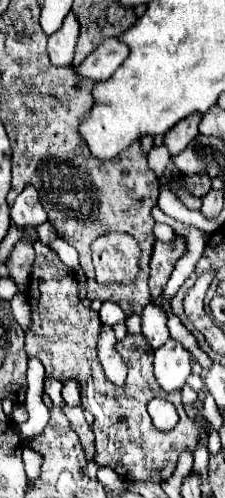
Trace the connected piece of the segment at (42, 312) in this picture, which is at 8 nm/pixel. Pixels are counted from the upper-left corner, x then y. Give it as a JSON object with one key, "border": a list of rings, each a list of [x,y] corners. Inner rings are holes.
{"border":[[[40,240],[34,244],[36,250],[36,260],[34,260],[34,268],[32,268],[32,276],[30,276],[30,286],[28,286],[28,304],[32,310],[32,324],[30,328],[24,332],[24,352],[30,358],[38,358],[44,368],[46,368],[46,378],[58,378],[58,380],[66,380],[66,378],[76,378],[80,384],[80,404],[84,410],[88,410],[94,416],[94,424],[92,424],[92,432],[96,434],[96,456],[94,462],[98,466],[108,466],[112,468],[116,474],[120,474],[120,478],[124,480],[152,480],[152,482],[164,482],[172,476],[172,472],[176,470],[178,464],[178,456],[184,450],[194,452],[202,430],[188,418],[188,414],[184,412],[182,400],[180,400],[180,392],[164,392],[158,384],[156,378],[152,376],[152,348],[148,348],[148,342],[144,340],[142,334],[134,334],[134,336],[126,336],[124,340],[118,342],[116,350],[122,354],[126,366],[128,366],[128,378],[124,386],[114,386],[110,380],[106,380],[102,364],[98,360],[98,334],[100,334],[100,318],[96,316],[96,312],[92,312],[90,308],[84,308],[80,304],[78,298],[78,282],[76,282],[76,274],[74,270],[70,270],[68,266],[64,266],[58,258],[58,254],[42,244]],[[152,398],[166,398],[170,400],[176,410],[178,410],[178,426],[170,432],[160,432],[152,426],[150,416],[146,412],[146,404]]]}

